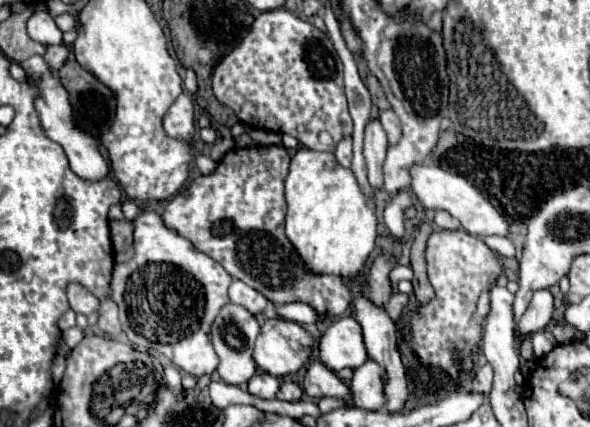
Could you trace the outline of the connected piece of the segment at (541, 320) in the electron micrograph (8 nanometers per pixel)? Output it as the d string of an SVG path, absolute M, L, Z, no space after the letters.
M547 289L537 291L523 317L517 321L517 333L527 337L531 333L543 331L545 325L551 321L551 315L553 315L553 295Z

